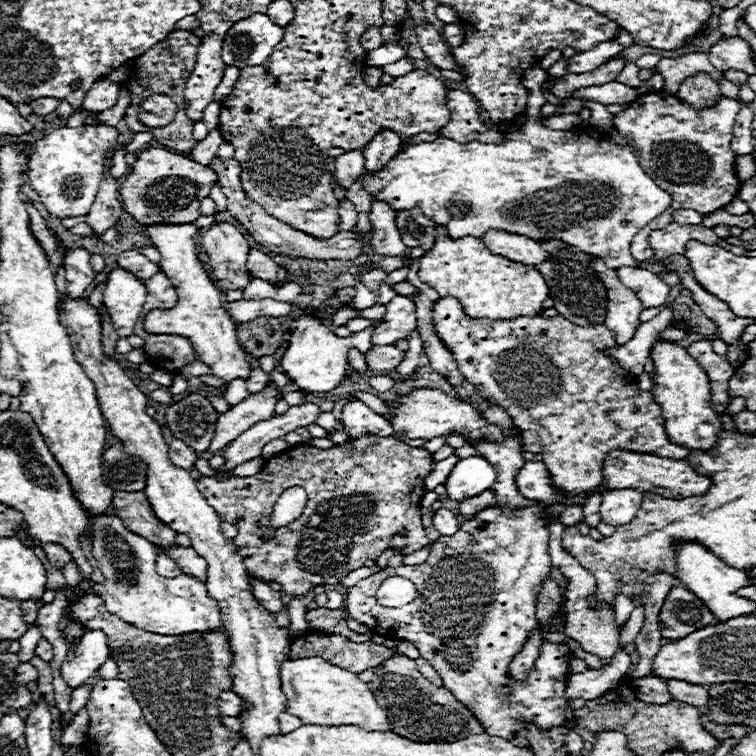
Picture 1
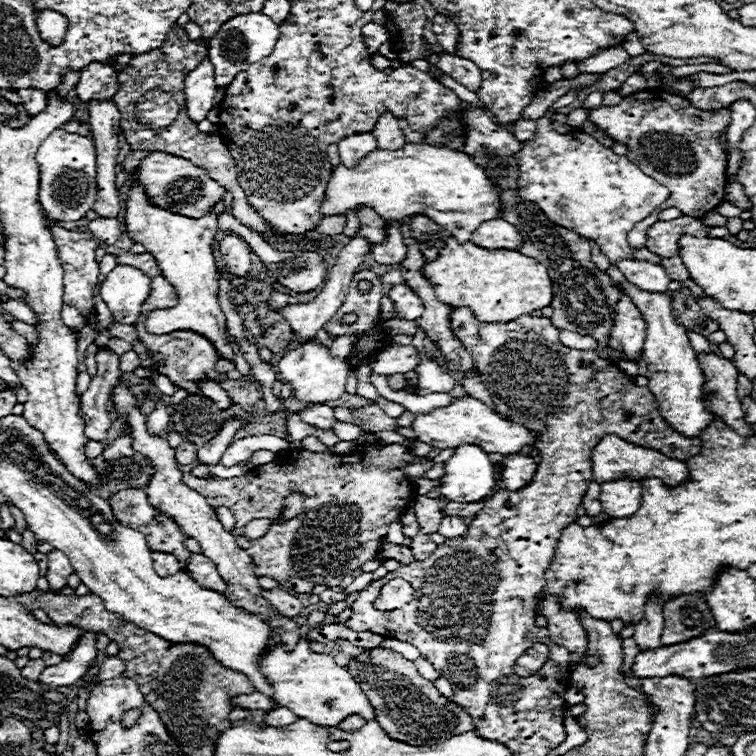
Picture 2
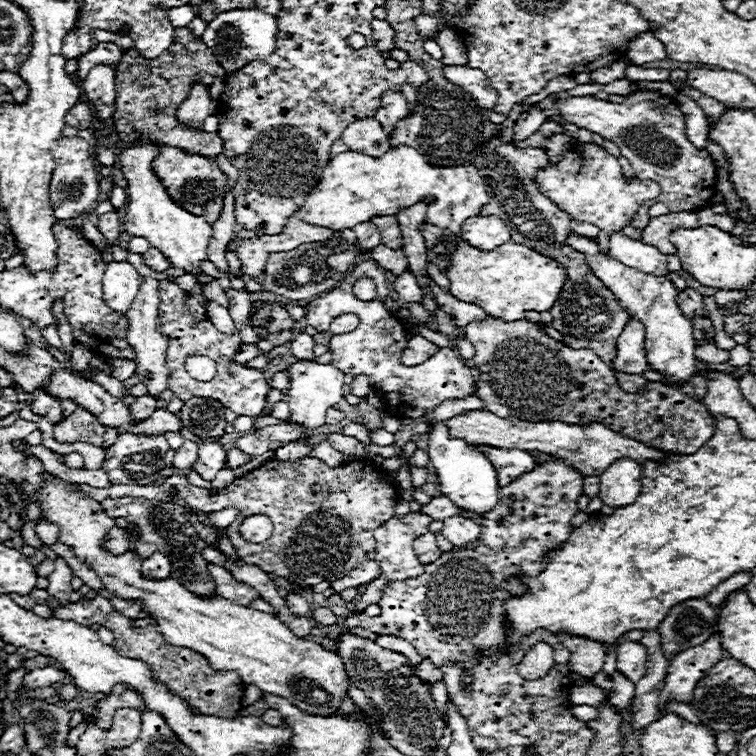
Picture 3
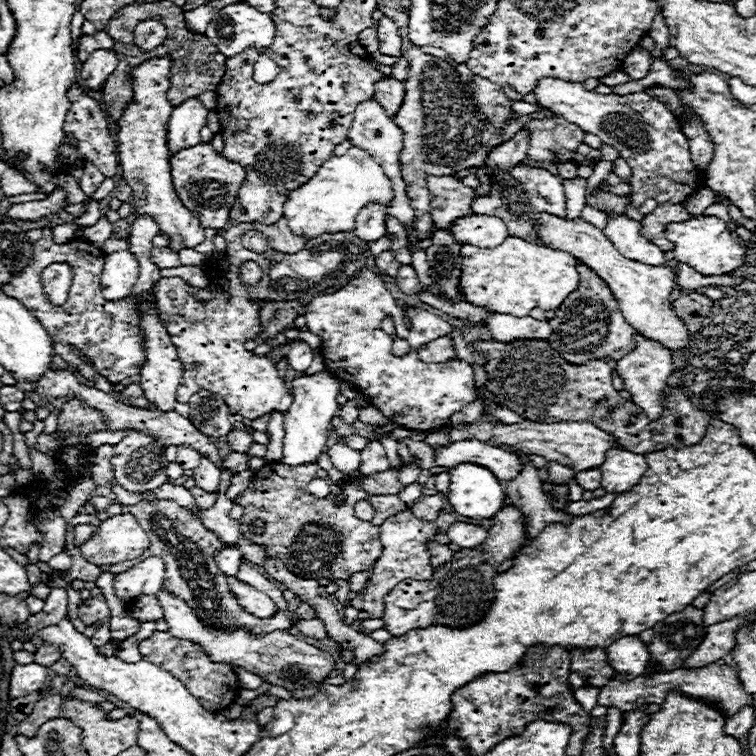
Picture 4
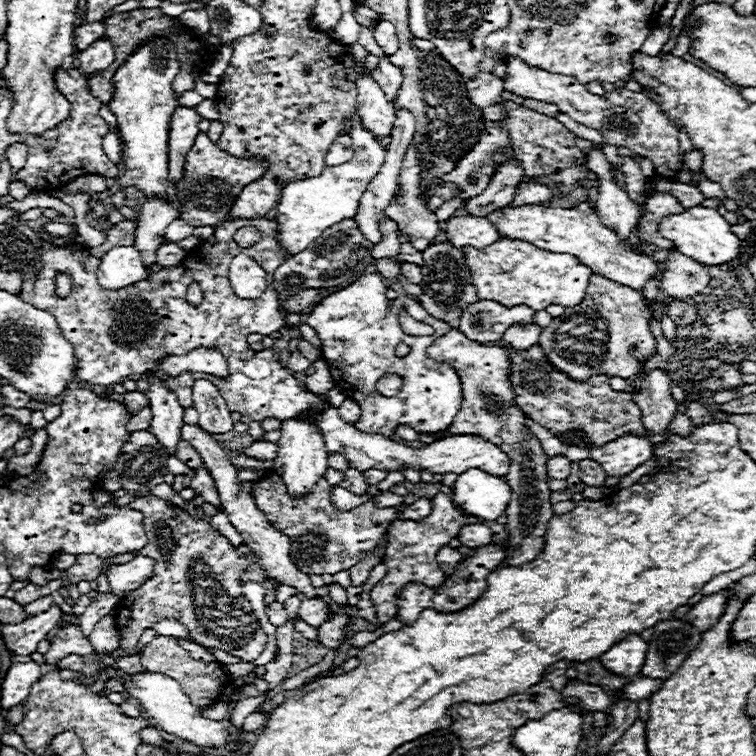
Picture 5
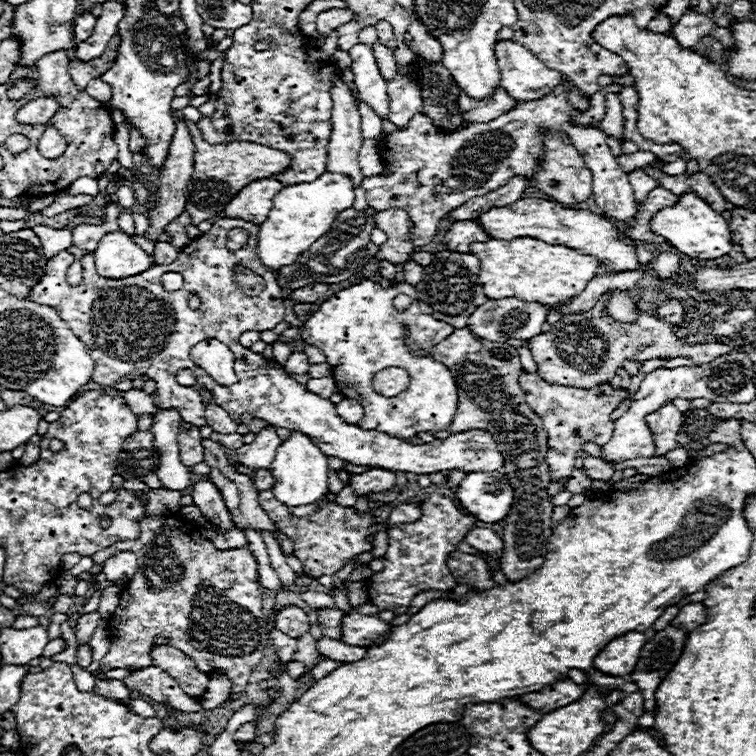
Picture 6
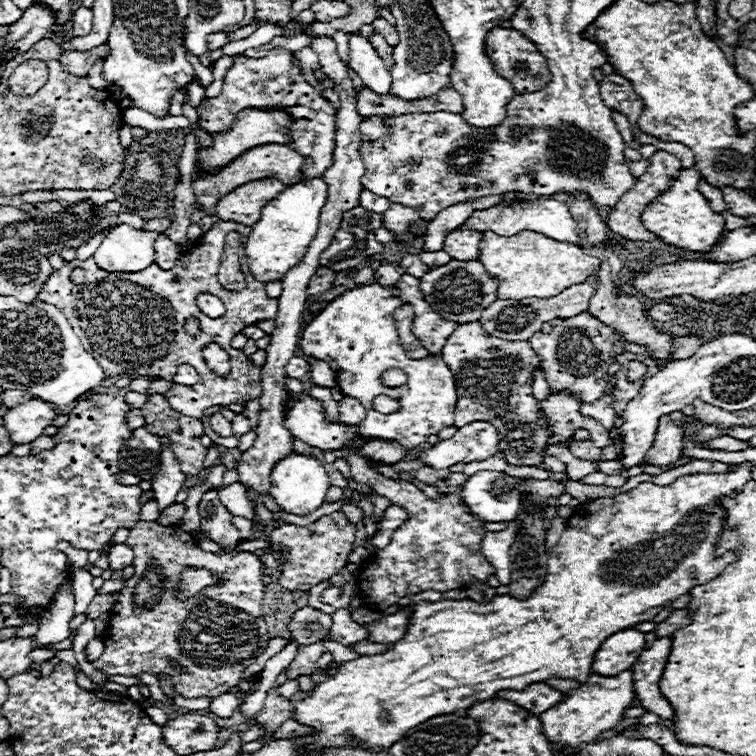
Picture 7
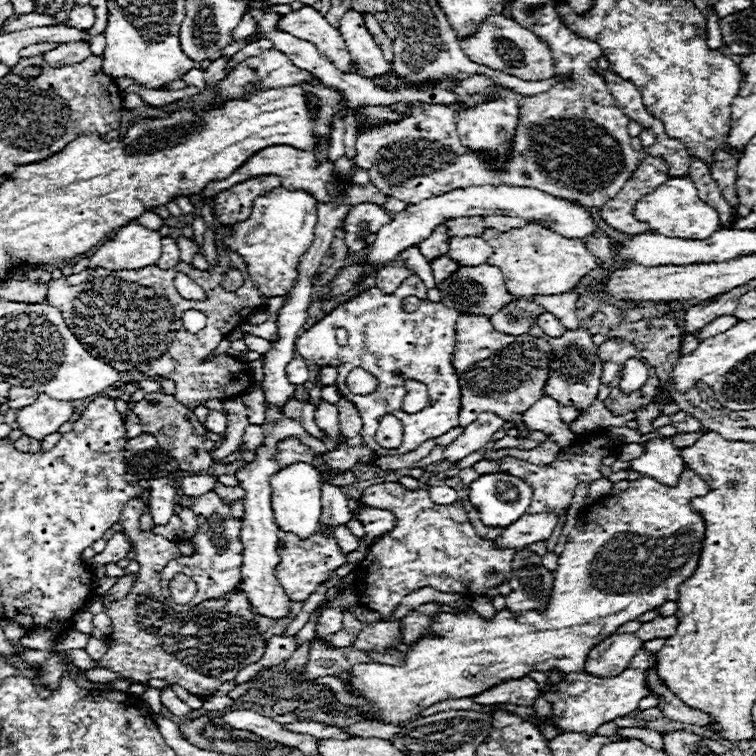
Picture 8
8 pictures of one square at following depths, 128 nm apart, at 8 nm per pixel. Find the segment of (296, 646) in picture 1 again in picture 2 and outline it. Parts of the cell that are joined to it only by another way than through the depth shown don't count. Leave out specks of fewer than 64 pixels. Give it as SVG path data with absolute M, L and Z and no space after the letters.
M332 640L332 642L328 642L328 644L310 642L310 646L312 646L314 652L322 652L322 654L326 652L326 654L334 656L334 660L336 660L340 666L348 666L350 656L356 656L356 654L360 654L360 652L364 650L364 648L352 646L348 640Z

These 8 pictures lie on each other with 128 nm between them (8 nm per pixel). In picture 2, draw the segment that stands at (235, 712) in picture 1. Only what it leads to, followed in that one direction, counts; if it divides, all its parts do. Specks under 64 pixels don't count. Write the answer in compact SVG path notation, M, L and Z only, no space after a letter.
M258 690L252 694L246 694L246 696L238 696L232 702L234 702L234 708L242 706L242 708L250 708L250 710L270 710L276 706L276 702L270 696L258 692Z

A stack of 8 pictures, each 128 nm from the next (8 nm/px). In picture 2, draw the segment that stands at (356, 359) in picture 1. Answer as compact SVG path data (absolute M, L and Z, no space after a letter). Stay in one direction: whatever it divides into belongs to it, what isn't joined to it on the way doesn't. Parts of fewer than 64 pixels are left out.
M370 376L370 382L376 386L378 394L382 394L384 398L392 400L392 402L398 402L398 404L404 404L412 414L428 414L432 410L438 410L438 408L444 408L444 406L450 406L456 398L450 396L450 394L430 394L430 396L414 396L410 392L394 392L388 388L386 384L386 378L384 376Z

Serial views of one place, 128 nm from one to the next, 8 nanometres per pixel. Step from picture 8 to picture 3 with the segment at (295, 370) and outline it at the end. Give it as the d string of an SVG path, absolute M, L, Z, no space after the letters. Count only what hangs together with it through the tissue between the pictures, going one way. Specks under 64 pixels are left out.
M300 332L300 334L290 342L292 356L294 356L296 360L314 360L312 346L314 346L312 336L308 336L308 334L304 334L304 332Z

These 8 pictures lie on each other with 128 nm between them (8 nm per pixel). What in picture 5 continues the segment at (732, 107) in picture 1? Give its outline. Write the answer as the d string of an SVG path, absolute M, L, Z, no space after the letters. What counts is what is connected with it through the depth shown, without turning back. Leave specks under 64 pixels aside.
M510 56L506 60L506 76L504 76L504 90L512 92L522 98L552 102L558 106L568 104L568 116L578 124L598 130L608 144L612 146L628 146L634 154L644 156L656 164L658 178L674 180L676 172L680 170L680 140L678 128L660 112L660 106L652 102L644 92L630 92L630 90L612 90L604 98L596 96L586 90L576 78L564 74L552 74L536 66L528 66L520 58Z

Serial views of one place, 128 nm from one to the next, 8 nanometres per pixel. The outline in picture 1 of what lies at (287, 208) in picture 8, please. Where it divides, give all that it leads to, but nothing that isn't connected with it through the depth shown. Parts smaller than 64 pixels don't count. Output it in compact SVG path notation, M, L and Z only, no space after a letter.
M534 66L534 70L526 70L522 78L529 94L526 122L522 130L506 134L504 144L484 144L478 140L460 144L450 138L438 138L434 142L408 146L406 150L392 156L386 162L386 166L376 174L366 172L362 182L364 190L368 190L374 200L386 202L396 212L420 208L430 220L434 220L440 226L446 226L448 236L452 240L458 240L462 236L480 238L482 234L486 234L486 230L500 228L524 234L532 240L546 240L546 238L564 240L566 244L572 244L586 254L600 256L610 268L638 266L638 260L634 260L630 254L632 236L640 228L644 228L650 220L660 216L670 206L672 196L660 186L656 186L652 178L648 178L648 174L638 164L636 152L632 152L630 146L618 148L590 128L576 128L576 130L546 128L540 122L542 118L540 108L546 104L542 86L548 80L550 80L548 72L544 72L540 66Z

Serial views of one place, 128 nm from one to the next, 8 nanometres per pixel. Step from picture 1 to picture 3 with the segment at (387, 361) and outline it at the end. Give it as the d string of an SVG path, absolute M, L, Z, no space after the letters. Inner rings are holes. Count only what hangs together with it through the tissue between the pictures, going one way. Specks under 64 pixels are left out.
M416 334L410 342L408 348L402 354L402 364L414 366L414 364L422 364L424 360L428 360L430 356L434 356L440 350L440 346L428 342L426 338L422 338L420 334ZM356 376L352 382L352 394L354 396L366 396L370 392L370 388L372 388L372 384L366 376Z

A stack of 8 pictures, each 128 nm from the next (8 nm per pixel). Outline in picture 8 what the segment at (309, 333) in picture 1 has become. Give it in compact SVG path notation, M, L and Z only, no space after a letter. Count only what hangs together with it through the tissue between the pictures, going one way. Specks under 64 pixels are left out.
M298 462L292 466L286 466L274 474L270 480L272 484L272 510L274 510L274 522L280 526L280 530L292 532L298 538L310 538L312 534L318 532L318 522L320 522L320 512L322 512L322 502L320 502L320 476L318 470L310 464Z

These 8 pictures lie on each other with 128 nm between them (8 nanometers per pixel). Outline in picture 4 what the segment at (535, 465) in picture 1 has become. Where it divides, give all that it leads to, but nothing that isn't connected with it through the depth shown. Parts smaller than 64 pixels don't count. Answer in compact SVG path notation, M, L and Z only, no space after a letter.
M458 440L444 448L434 448L434 462L444 470L450 470L462 462L486 466L500 482L516 478L520 470L516 454L480 440Z

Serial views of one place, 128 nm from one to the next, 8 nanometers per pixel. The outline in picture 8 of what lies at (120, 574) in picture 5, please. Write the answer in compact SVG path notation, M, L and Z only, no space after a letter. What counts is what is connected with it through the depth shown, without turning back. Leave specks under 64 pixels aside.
M116 532L116 534L108 540L106 548L104 548L100 554L96 554L94 558L90 558L88 562L90 562L90 566L98 568L98 566L104 566L104 564L108 564L108 562L118 562L120 558L124 558L124 556L128 554L128 550L130 550L130 542L126 540L126 536L124 536L122 532Z

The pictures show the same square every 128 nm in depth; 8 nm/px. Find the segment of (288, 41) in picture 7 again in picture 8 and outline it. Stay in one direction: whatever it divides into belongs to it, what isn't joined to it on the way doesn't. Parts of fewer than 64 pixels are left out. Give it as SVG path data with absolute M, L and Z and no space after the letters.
M266 38L256 40L256 42L252 42L252 44L244 46L240 52L236 52L236 54L234 54L234 58L230 58L230 60L228 60L228 68L226 68L226 72L230 72L238 62L246 60L248 56L258 56L264 50L268 50L268 48L272 48L272 42L270 42L270 40L266 40Z

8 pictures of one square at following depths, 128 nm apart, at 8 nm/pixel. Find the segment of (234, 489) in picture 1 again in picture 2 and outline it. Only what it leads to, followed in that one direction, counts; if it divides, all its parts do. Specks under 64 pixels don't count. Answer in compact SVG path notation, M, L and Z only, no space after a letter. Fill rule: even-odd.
M366 444L366 448L362 448L360 452L354 450L352 456L340 456L340 454L328 456L328 454L308 452L302 448L290 448L286 450L286 454L276 454L272 462L262 464L244 476L204 480L204 478L194 478L190 472L184 472L182 482L186 482L186 486L190 486L192 490L198 490L198 494L202 494L206 502L210 502L210 506L226 506L232 510L236 518L232 534L234 538L238 538L238 546L242 546L242 550L246 550L246 554L254 558L256 564L254 572L258 574L258 578L268 576L288 590L306 594L316 584L324 584L328 588L338 586L342 576L360 568L366 560L378 556L380 542L386 536L390 522L400 518L406 512L408 504L414 500L412 484L404 474L404 466L410 462L416 462L416 456L400 444L388 444L388 446ZM292 492L300 492L304 496L302 512L292 520L276 522L284 510L286 496ZM254 518L270 518L274 524L262 540L250 542L242 536L242 528L246 526L246 522ZM418 534L416 540L412 540L410 548L412 548L415 560L425 560L436 550L436 544L430 539L429 535Z

